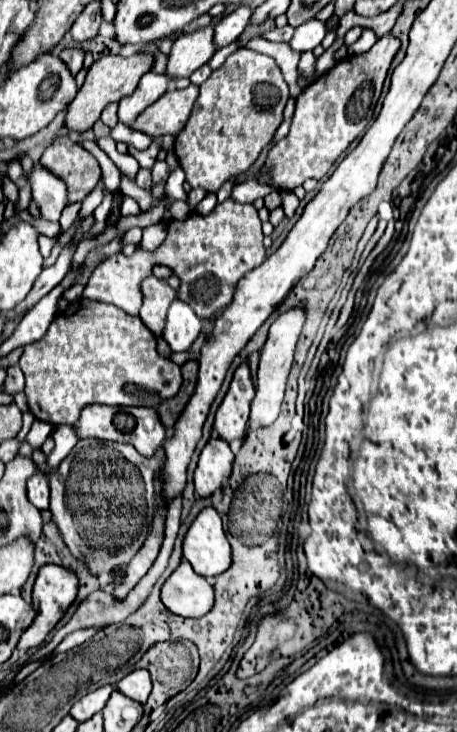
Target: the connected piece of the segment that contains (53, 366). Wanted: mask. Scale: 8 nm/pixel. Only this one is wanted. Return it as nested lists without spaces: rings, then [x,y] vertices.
[[[84,297],[70,303],[68,309],[52,321],[42,339],[24,347],[18,365],[26,377],[24,391],[28,397],[30,413],[38,421],[46,421],[52,425],[78,423],[82,407],[90,403],[104,403],[112,407],[158,407],[162,401],[172,399],[182,385],[180,367],[170,359],[158,355],[156,337],[140,321],[140,317],[128,315],[116,305],[90,301]]]

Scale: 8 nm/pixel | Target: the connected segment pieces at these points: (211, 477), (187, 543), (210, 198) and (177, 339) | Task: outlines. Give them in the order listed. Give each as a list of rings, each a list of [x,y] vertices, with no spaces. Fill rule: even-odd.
[[[212,437],[200,453],[200,461],[194,473],[194,487],[198,497],[210,497],[218,491],[232,473],[234,453],[230,451],[228,443],[220,437]]]
[[[206,507],[184,537],[184,559],[202,577],[216,577],[232,563],[230,543],[216,509]]]
[[[208,193],[208,195],[196,205],[196,213],[200,213],[200,215],[208,215],[214,207],[216,207],[216,195],[214,195],[214,193]]]
[[[176,299],[168,309],[168,321],[164,329],[164,339],[172,351],[188,351],[198,339],[204,323],[188,307],[188,303]]]

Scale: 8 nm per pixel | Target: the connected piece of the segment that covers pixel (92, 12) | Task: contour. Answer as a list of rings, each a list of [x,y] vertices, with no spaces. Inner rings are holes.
[[[92,1],[92,3],[78,15],[78,19],[74,21],[74,25],[72,25],[72,29],[70,29],[70,35],[72,35],[72,39],[78,41],[78,43],[88,41],[88,39],[94,39],[94,37],[98,35],[100,23],[102,23],[100,1]]]

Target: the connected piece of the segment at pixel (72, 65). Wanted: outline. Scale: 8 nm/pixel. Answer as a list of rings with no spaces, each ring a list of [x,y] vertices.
[[[62,49],[58,57],[62,59],[62,63],[68,67],[68,71],[72,75],[78,75],[78,71],[82,69],[82,63],[84,63],[84,51],[80,51],[80,49]]]

